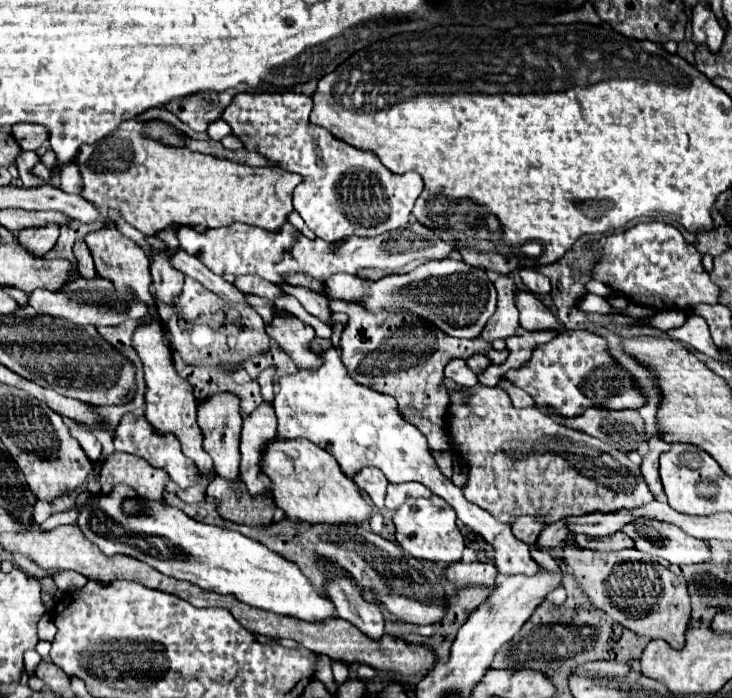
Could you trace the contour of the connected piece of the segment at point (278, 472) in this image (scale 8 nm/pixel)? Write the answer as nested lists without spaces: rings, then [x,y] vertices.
[[[276,437],[264,453],[262,471],[272,481],[272,491],[276,505],[286,513],[286,517],[298,517],[306,523],[360,523],[372,517],[372,505],[362,497],[354,479],[342,473],[340,465],[326,453],[306,439],[280,439]]]

